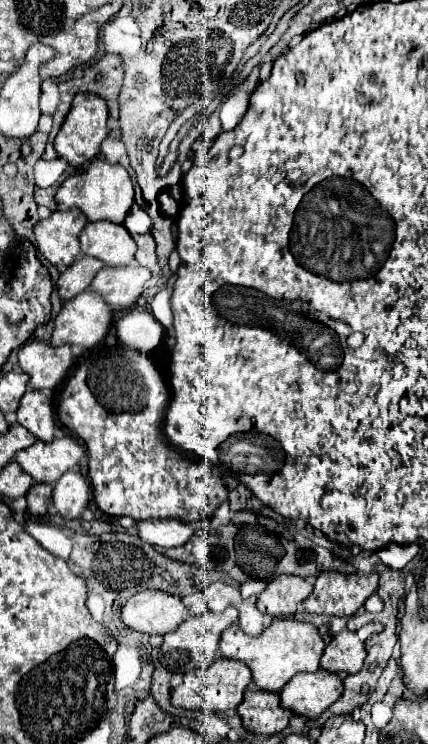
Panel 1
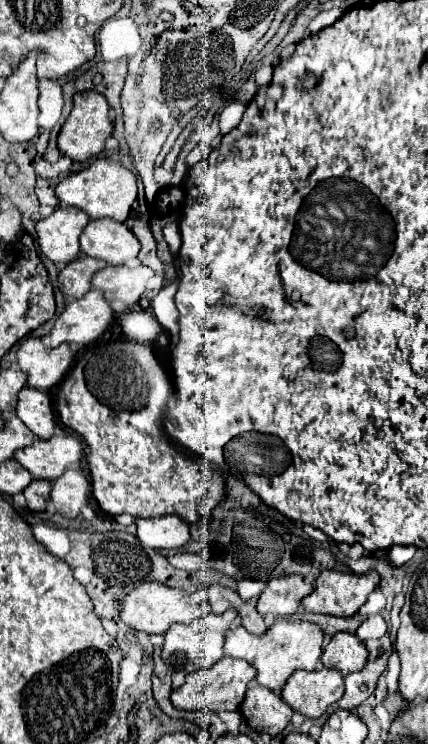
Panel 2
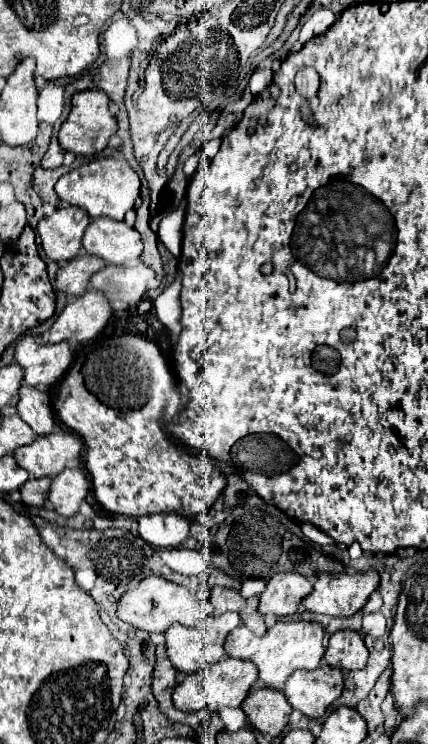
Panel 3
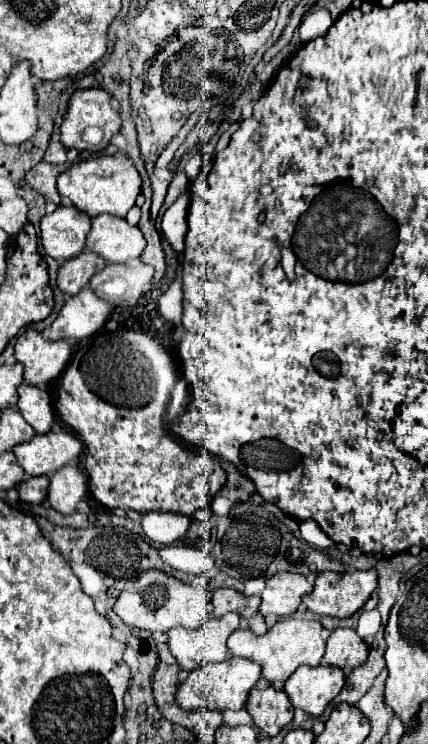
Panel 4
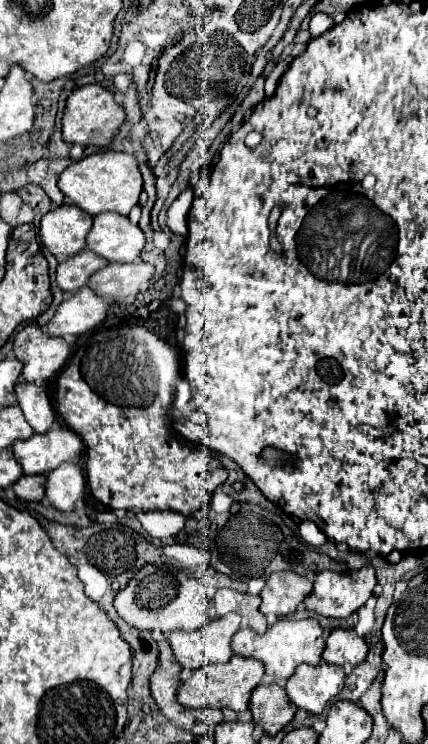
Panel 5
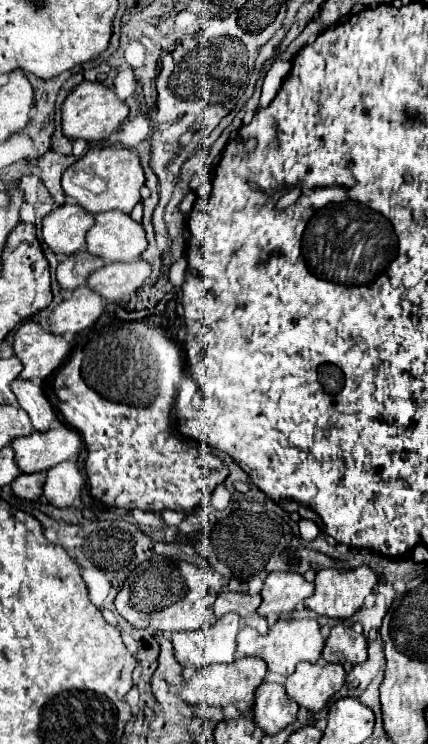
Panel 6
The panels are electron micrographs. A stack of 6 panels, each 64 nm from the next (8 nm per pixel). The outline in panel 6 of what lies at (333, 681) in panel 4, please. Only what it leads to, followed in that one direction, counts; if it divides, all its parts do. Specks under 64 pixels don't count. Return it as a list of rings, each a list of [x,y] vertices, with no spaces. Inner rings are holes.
[[[300,662],[296,672],[286,680],[288,696],[310,712],[320,712],[328,700],[342,688],[346,672],[342,664],[310,664]]]

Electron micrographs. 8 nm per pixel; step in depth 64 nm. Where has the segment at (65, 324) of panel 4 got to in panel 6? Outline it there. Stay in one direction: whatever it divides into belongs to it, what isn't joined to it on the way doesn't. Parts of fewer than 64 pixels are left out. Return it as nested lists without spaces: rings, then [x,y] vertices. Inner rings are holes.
[[[86,284],[76,288],[68,300],[62,300],[48,318],[48,330],[52,334],[82,332],[90,328],[104,312],[104,300],[92,292]]]

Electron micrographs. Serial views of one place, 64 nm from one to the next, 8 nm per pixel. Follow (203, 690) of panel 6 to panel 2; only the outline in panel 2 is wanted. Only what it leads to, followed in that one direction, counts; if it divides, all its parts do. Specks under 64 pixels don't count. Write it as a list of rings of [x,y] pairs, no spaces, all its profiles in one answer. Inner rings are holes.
[[[220,658],[212,668],[188,674],[186,682],[172,692],[170,700],[180,710],[210,710],[210,712],[238,710],[240,702],[244,700],[244,692],[248,688],[248,682],[254,680],[254,676],[256,676],[256,670],[246,660]]]

